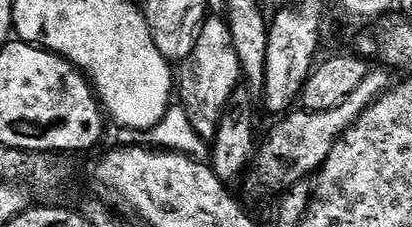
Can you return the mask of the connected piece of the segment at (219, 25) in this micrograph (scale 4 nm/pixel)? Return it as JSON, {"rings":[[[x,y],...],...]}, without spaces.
{"rings":[[[208,16],[201,27],[201,35],[197,35],[197,44],[193,51],[177,69],[177,101],[189,115],[189,123],[193,123],[193,131],[210,143],[215,140],[217,129],[223,119],[223,112],[231,101],[235,90],[241,85],[241,70],[237,59],[237,47],[233,47],[231,26],[222,16]]]}

